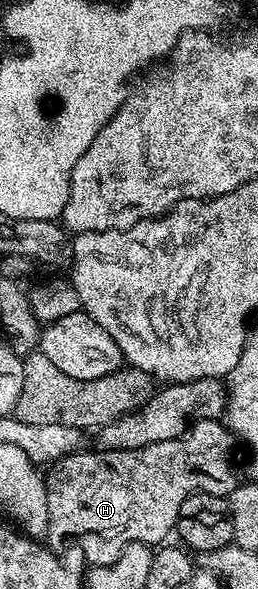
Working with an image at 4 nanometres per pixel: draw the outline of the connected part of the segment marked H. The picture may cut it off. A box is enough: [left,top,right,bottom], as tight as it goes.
[46,419,238,567]

